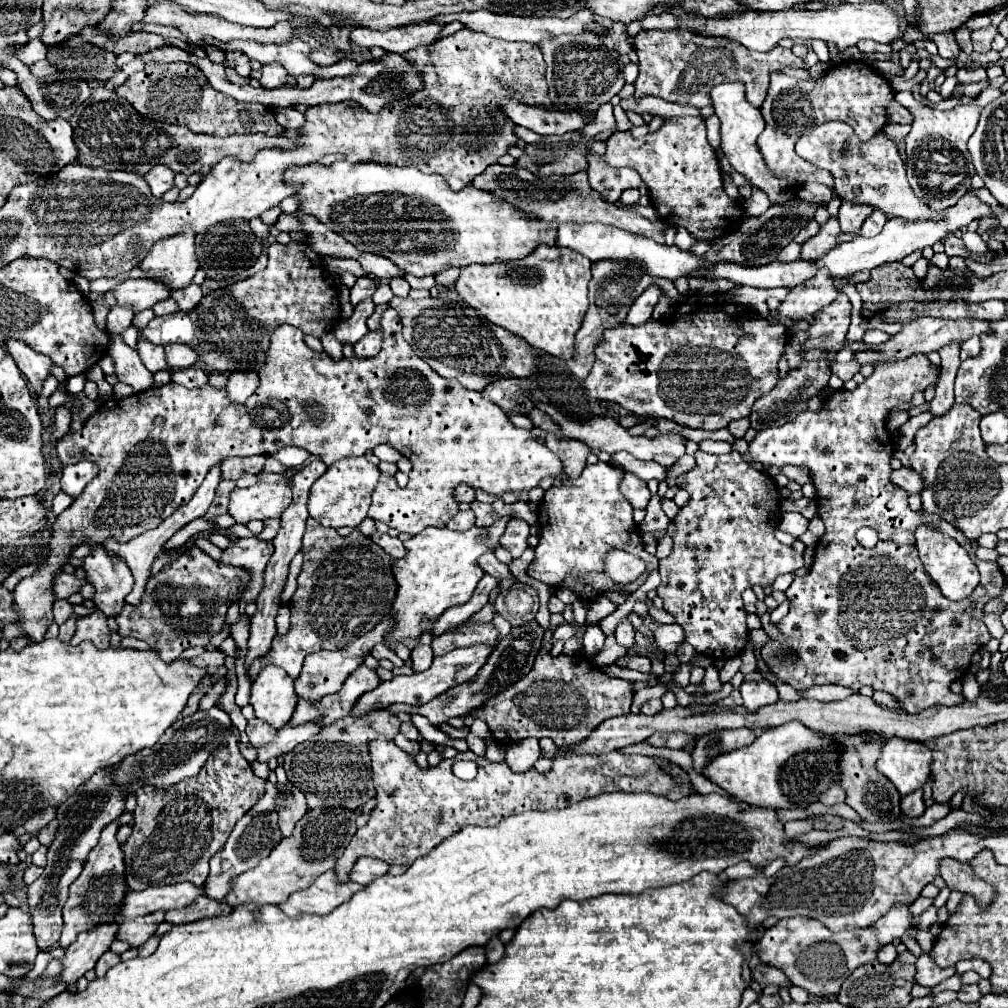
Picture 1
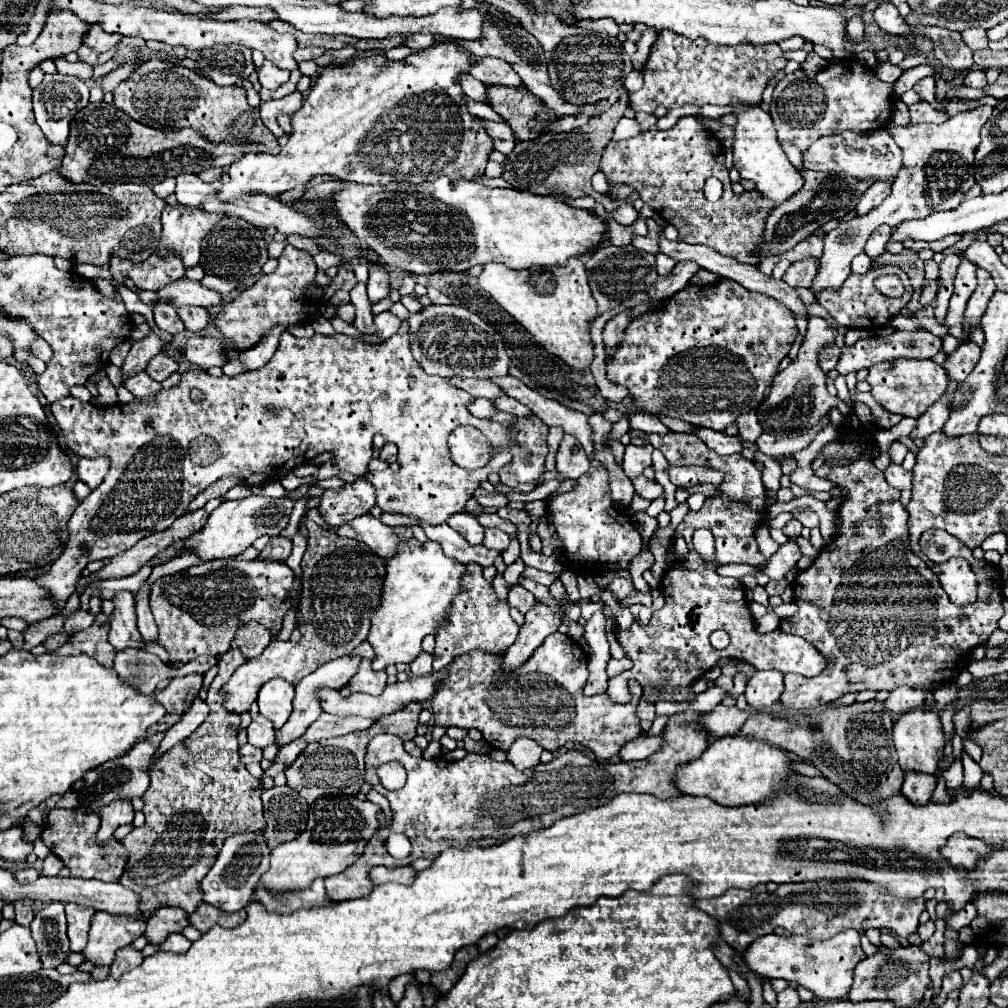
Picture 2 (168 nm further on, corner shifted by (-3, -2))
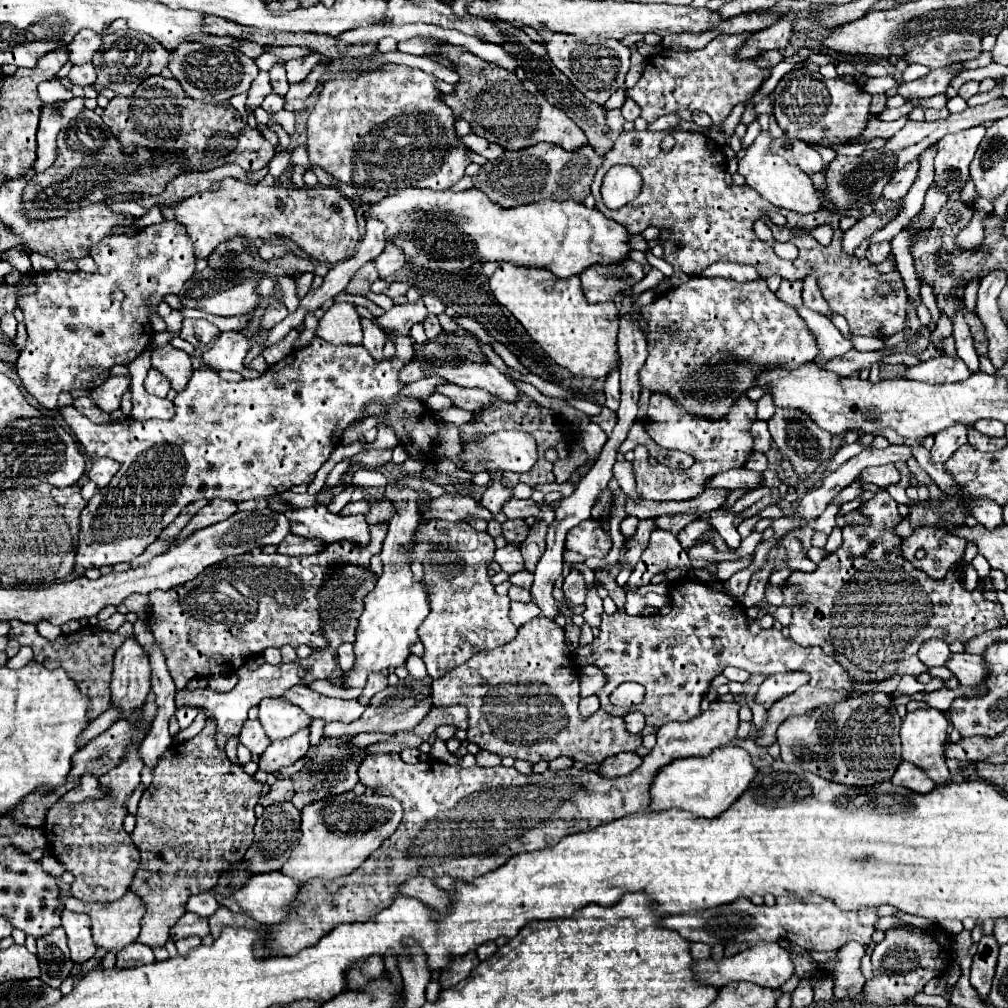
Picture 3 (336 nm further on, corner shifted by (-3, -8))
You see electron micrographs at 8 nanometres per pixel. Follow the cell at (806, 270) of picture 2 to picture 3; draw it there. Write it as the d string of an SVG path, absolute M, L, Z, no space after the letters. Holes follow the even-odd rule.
M782 280L780 288L776 290L776 298L792 308L798 308L798 304L802 304L802 282Z

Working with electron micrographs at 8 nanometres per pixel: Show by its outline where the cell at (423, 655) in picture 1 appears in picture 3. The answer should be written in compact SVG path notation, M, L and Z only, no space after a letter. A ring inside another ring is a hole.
M410 654L408 660L406 660L406 668L408 668L408 672L412 674L412 678L426 678L426 676L428 676L428 674L426 674L426 666L424 666L424 662L422 662L420 656Z

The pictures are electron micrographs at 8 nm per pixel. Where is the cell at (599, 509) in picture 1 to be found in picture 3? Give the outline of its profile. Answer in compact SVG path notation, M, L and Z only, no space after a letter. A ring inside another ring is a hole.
M584 520L566 536L566 548L582 556L606 556L610 548L610 534L600 528L598 520Z

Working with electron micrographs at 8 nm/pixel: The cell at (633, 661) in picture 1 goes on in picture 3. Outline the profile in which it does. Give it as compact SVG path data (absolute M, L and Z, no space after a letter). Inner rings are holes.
M584 666L580 670L580 698L596 694L604 684L606 684L606 678L602 672L598 672L596 666Z

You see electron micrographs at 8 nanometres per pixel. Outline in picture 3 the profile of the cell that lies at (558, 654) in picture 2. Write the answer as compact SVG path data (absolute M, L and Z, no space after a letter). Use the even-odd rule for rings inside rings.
M538 616L528 624L520 626L518 636L510 644L504 644L502 648L478 652L466 664L446 672L438 680L432 680L434 706L436 708L448 708L454 704L468 706L468 714L470 714L468 742L478 744L486 752L528 760L532 764L540 760L550 762L558 756L568 756L572 760L580 760L586 764L598 764L608 756L616 756L620 752L634 752L642 744L642 740L640 736L626 732L622 718L598 710L588 720L582 720L578 712L580 676L570 656L564 652L564 648L566 648L564 630L554 620L546 620Z

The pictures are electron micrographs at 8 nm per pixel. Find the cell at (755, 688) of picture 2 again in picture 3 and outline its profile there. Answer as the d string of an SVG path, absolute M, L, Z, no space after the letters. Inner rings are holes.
M786 672L786 674L772 674L764 680L764 684L758 688L756 702L764 708L770 708L776 700L782 700L790 694L794 694L800 686L808 684L810 676L804 672Z

